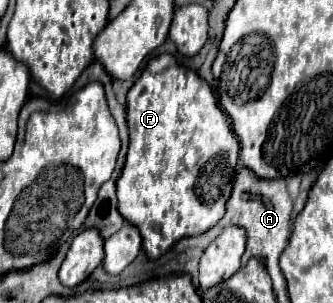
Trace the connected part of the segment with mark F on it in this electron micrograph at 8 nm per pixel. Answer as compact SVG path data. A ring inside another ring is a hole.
M173 55L149 59L141 77L129 89L127 125L131 145L123 173L117 179L117 209L141 231L147 257L157 259L179 239L209 231L225 215L225 203L233 189L231 181L239 157L239 141L233 135L225 113L219 109L209 83L193 69L181 67Z

